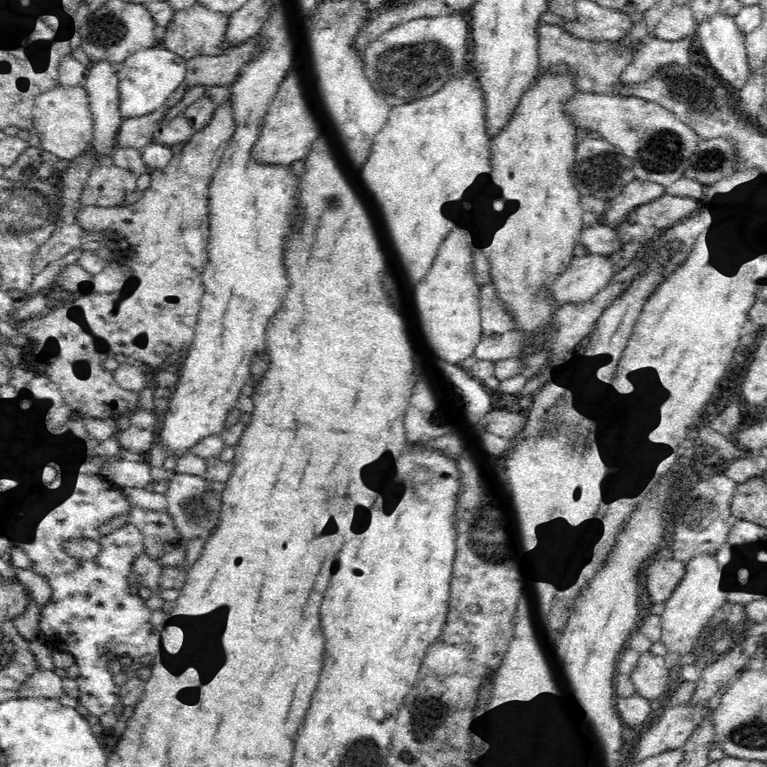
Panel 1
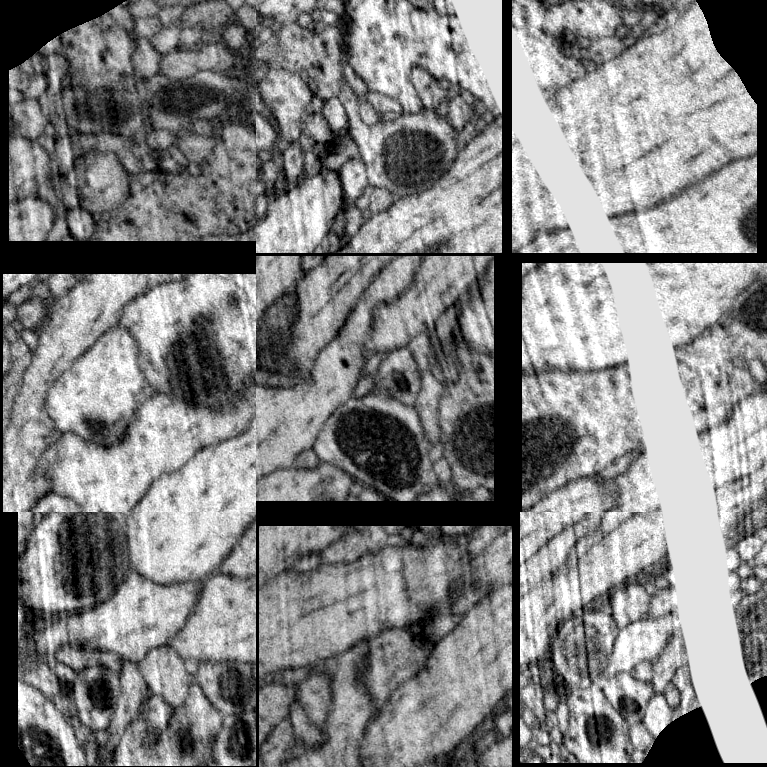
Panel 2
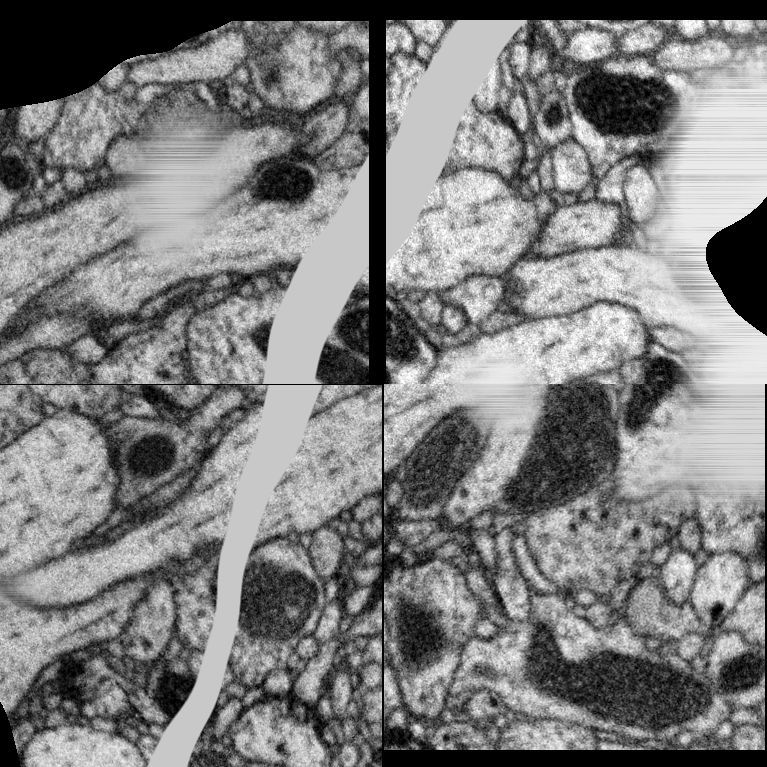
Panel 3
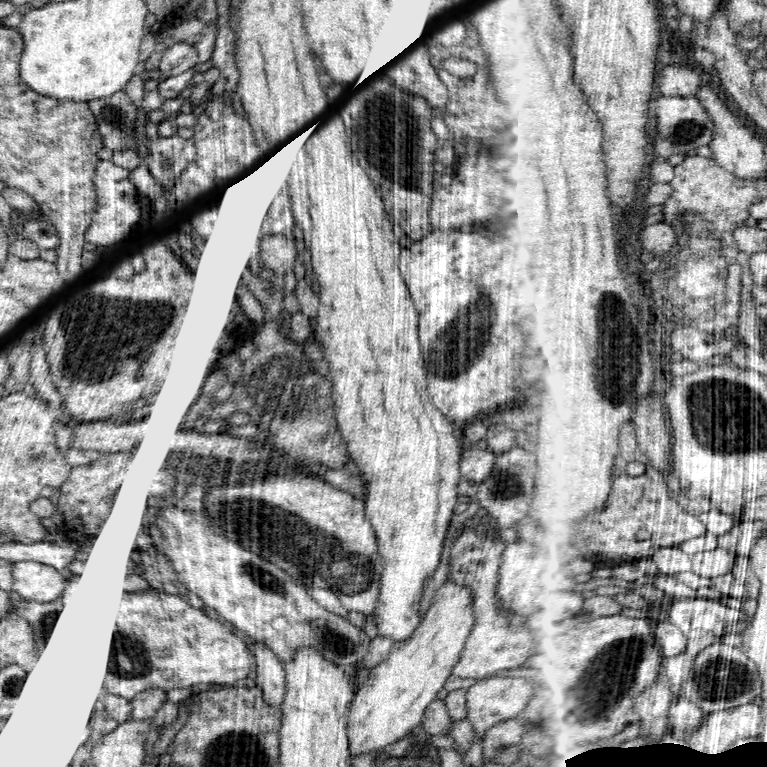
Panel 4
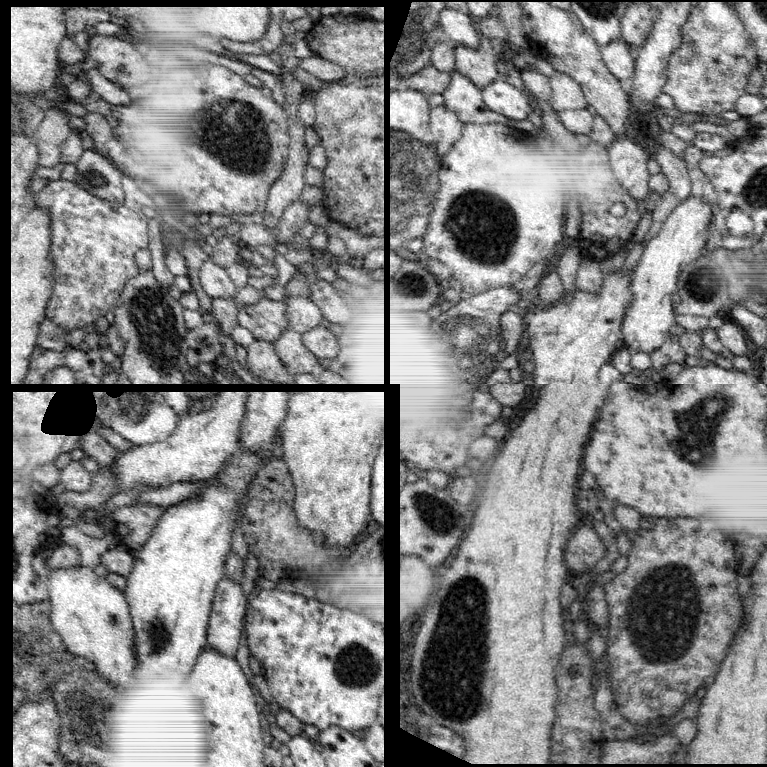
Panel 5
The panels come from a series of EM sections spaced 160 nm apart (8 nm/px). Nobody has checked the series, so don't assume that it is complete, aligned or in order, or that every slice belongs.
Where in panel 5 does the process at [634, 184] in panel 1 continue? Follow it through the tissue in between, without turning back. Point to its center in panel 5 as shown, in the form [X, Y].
[601, 232]

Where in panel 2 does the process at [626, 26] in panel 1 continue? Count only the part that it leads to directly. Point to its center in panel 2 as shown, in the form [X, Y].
[95, 690]

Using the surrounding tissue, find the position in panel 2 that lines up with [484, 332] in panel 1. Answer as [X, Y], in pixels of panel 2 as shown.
[350, 550]

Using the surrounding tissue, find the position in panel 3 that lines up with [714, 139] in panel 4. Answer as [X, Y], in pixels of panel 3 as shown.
[13, 161]

